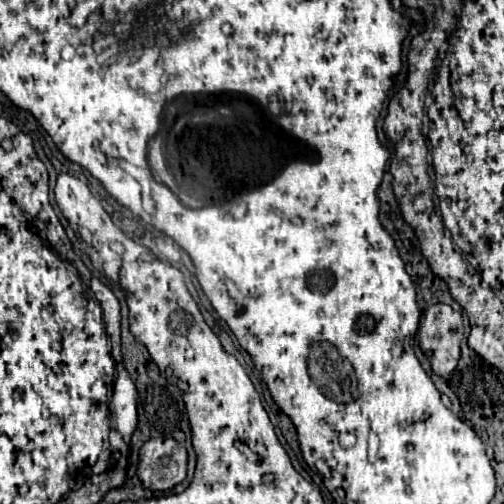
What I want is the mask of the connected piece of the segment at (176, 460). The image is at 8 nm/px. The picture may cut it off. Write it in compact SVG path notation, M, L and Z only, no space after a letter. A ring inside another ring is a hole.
M151 438L139 450L137 476L149 490L171 490L187 476L187 450L173 438Z

